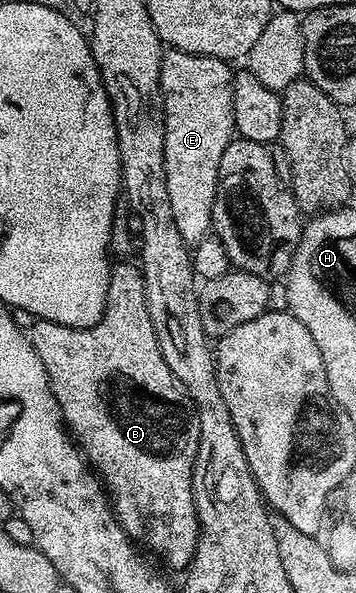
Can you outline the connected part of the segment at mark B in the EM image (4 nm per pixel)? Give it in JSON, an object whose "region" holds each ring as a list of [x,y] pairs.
{"region":[[[118,262],[111,267],[106,309],[102,321],[98,324],[94,324],[91,328],[69,328],[47,320],[35,319],[28,329],[28,335],[36,354],[40,354],[40,362],[44,362],[44,370],[48,374],[54,397],[62,411],[62,419],[66,421],[66,427],[83,457],[88,461],[89,467],[100,477],[112,501],[118,525],[125,530],[135,545],[143,544],[148,551],[155,552],[168,567],[185,569],[194,558],[194,549],[198,547],[198,511],[194,505],[194,463],[200,442],[200,422],[198,412],[194,408],[194,401],[186,397],[186,391],[180,386],[172,370],[168,370],[168,362],[164,362],[164,354],[160,354],[160,342],[156,338],[156,330],[152,330],[152,318],[148,314],[146,305],[142,269],[137,263],[126,263],[130,262]]]}

